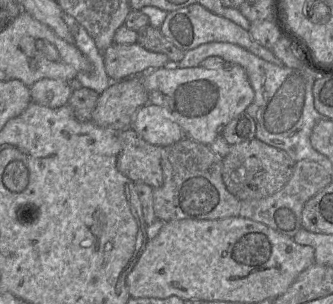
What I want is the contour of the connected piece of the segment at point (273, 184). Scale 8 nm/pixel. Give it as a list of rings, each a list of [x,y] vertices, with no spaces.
[[[254,138],[230,146],[229,153],[222,159],[222,179],[228,191],[240,201],[261,199],[285,186],[294,172],[295,163],[284,150]]]

